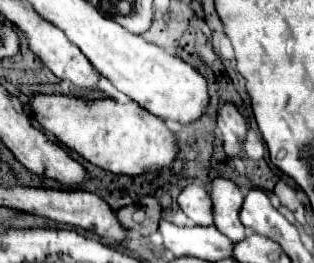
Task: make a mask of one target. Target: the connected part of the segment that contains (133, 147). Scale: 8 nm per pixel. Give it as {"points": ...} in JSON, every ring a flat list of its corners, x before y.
{"points":[[34,94,28,102,28,108,34,116,34,120,48,132,52,132,64,146,78,152,82,158,92,162,94,166,100,166,102,170,110,170,114,174,128,174,138,176,144,172,156,172,176,158,176,144,174,134,166,126,164,120,150,116,144,108,138,108,138,104,118,104,112,98,80,98,70,94]]}

